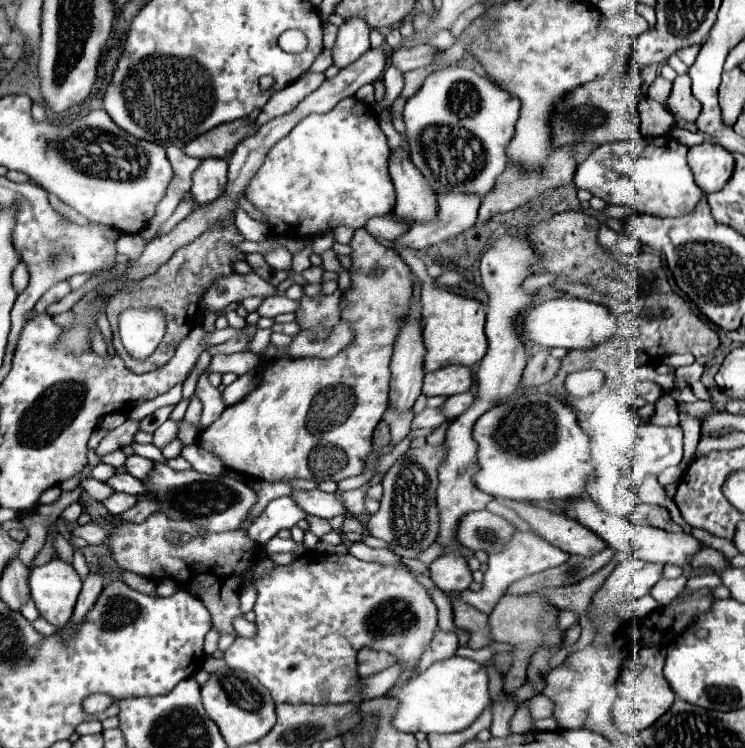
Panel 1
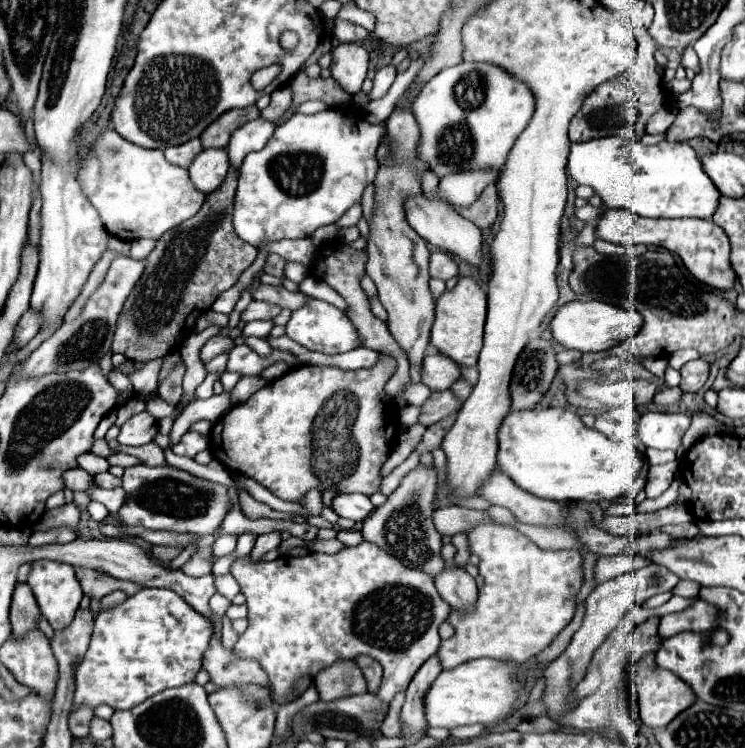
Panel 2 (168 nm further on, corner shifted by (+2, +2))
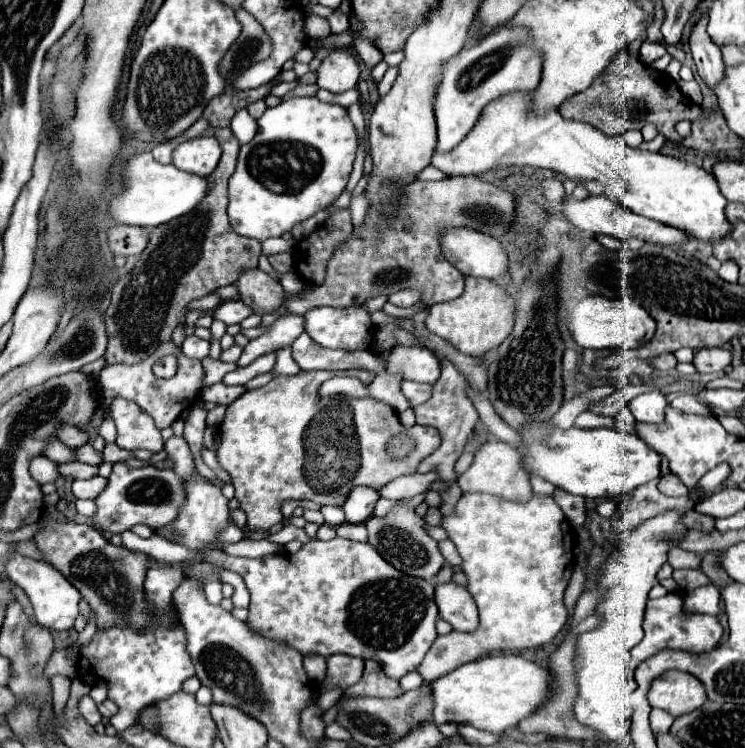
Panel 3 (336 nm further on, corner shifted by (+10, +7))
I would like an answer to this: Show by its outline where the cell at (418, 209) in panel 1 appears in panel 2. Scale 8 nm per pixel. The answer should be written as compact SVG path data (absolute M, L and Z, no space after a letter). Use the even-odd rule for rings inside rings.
M418 194L418 196L410 196L406 198L404 204L406 210L406 220L408 224L430 244L444 248L456 256L460 256L462 260L466 260L468 264L480 264L480 248L482 248L482 234L480 228L476 224L472 224L470 220L462 218L458 212L454 212L454 208L444 202L444 200L436 200L428 194Z

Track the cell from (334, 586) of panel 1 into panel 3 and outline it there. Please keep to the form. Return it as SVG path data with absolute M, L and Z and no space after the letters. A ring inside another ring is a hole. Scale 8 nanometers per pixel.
M132 531L120 535L122 545L134 551L144 551L156 561L178 563L202 559L240 573L252 595L250 617L246 621L250 629L284 641L302 655L318 653L330 657L342 653L374 659L382 665L386 675L400 679L422 663L438 637L434 627L438 617L434 585L400 573L384 561L370 543L354 543L340 537L332 541L312 539L294 555L278 553L262 559L246 559L230 557L216 549L192 553L158 535L148 539L142 539Z

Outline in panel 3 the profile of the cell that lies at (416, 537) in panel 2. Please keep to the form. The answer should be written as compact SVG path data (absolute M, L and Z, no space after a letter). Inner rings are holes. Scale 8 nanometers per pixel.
M394 509L384 519L368 519L364 525L368 529L368 543L398 571L430 581L444 565L444 557L438 551L438 543L426 535L424 519L418 517L412 509Z

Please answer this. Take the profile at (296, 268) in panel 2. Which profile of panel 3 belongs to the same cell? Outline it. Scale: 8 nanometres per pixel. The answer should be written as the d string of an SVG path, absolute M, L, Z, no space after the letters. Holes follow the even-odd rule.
M294 271L282 275L280 283L282 283L282 287L284 287L284 291L286 291L288 295L298 295L298 293L304 291L304 281L298 279L298 275L294 275Z

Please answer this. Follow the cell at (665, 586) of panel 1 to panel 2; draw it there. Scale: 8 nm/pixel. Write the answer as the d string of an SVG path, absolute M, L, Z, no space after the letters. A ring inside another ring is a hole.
M680 580L674 588L672 588L672 594L678 594L678 596L684 596L684 598L694 598L698 594L700 586L690 582L690 580Z

